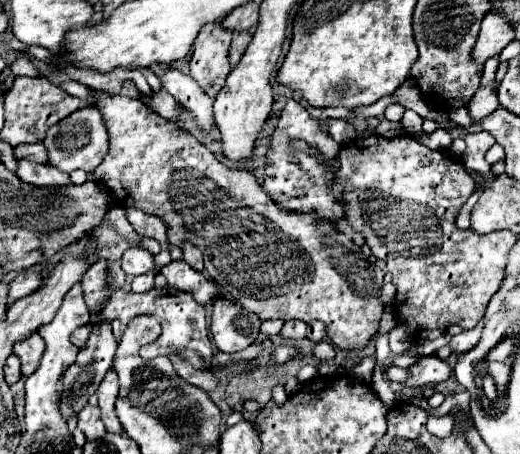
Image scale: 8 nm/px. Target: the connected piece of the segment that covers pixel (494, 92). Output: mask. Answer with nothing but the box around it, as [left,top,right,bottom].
[468,82,500,122]

